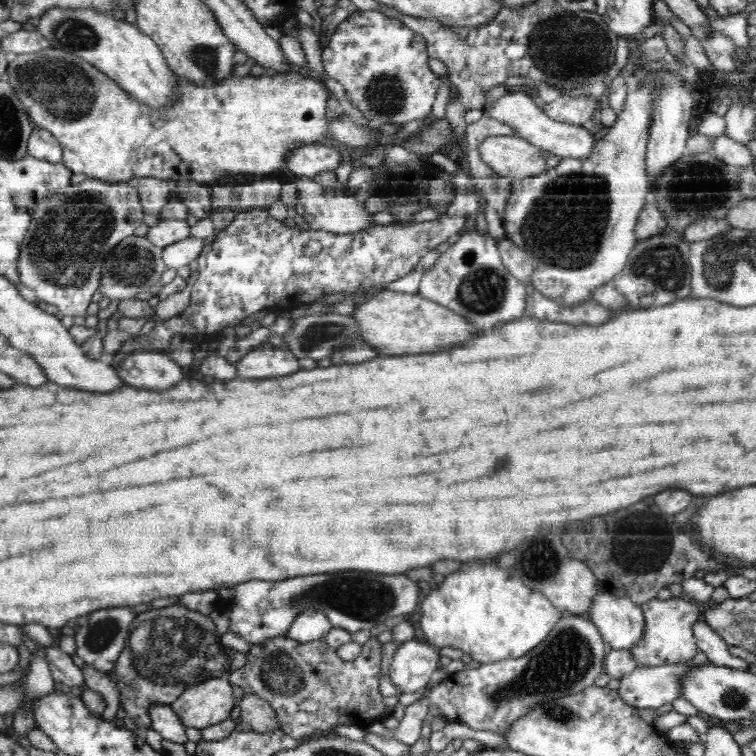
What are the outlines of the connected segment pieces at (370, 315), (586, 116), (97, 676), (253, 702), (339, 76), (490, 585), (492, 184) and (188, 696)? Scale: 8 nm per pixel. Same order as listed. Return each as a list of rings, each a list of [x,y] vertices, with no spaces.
[[[380,291],[372,300],[364,302],[354,318],[360,341],[374,346],[382,354],[416,354],[416,352],[440,352],[440,348],[452,348],[452,344],[462,344],[480,334],[470,320],[456,315],[454,311],[440,306],[419,293]]]
[[[565,94],[543,108],[544,114],[552,120],[573,125],[583,125],[592,120],[596,110],[598,110],[596,97],[570,97]]]
[[[87,664],[83,666],[83,674],[87,689],[102,695],[106,702],[106,708],[101,717],[109,722],[115,722],[117,712],[121,708],[121,693],[117,685],[109,675],[100,673]]]
[[[244,694],[239,704],[242,721],[252,727],[256,733],[272,733],[273,730],[280,730],[281,723],[277,713],[270,707],[270,704],[256,694]]]
[[[352,10],[321,50],[325,74],[340,82],[351,103],[377,125],[404,125],[431,115],[442,82],[428,67],[428,58],[420,33],[377,10]]]
[[[464,562],[464,566],[458,572],[448,574],[444,584],[438,586],[432,594],[428,594],[426,600],[422,600],[418,606],[422,610],[420,628],[428,644],[437,648],[457,648],[463,651],[466,660],[476,660],[482,664],[528,654],[550,634],[563,617],[563,612],[560,612],[543,593],[528,588],[521,577],[514,576],[510,570],[500,570],[494,562]]]
[[[500,176],[494,178],[474,178],[471,182],[478,196],[486,198],[486,211],[484,213],[485,220],[488,224],[489,236],[494,240],[500,240],[505,237],[503,226],[504,210],[508,204],[511,184],[514,178],[510,176]]]
[[[230,674],[209,678],[186,689],[171,705],[184,727],[200,730],[230,719],[234,707]]]

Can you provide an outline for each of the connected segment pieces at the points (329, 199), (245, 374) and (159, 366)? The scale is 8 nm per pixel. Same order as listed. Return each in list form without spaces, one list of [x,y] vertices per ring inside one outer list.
[[[312,177],[300,178],[294,182],[294,186],[300,190],[299,200],[304,202],[306,213],[316,216],[316,224],[320,230],[330,233],[356,233],[363,232],[375,227],[381,221],[381,216],[366,212],[365,203],[360,202],[354,196],[354,193],[340,194],[336,186],[328,187],[320,184]]]
[[[268,341],[250,349],[236,364],[238,368],[238,376],[240,378],[276,378],[276,376],[288,376],[292,372],[298,372],[298,358],[292,356],[292,351],[284,347],[277,347]]]
[[[136,350],[117,366],[120,379],[134,388],[170,388],[172,384],[184,380],[182,368],[169,355],[155,350]]]

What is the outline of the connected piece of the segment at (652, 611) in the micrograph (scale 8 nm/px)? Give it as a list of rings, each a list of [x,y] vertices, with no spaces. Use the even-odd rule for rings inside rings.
[[[657,598],[641,605],[645,618],[643,638],[629,651],[635,658],[637,668],[648,668],[662,664],[675,664],[694,658],[699,648],[693,635],[695,622],[700,618],[698,602],[689,602],[683,598],[660,600]]]

